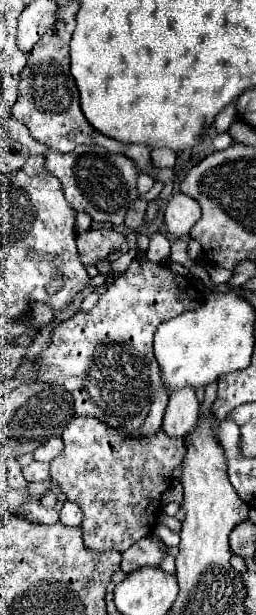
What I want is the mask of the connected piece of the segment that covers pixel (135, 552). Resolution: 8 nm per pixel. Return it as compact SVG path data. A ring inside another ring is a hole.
M145 536L141 538L141 542L135 542L129 550L121 554L121 570L129 574L143 566L159 566L163 556L165 544L153 536Z

